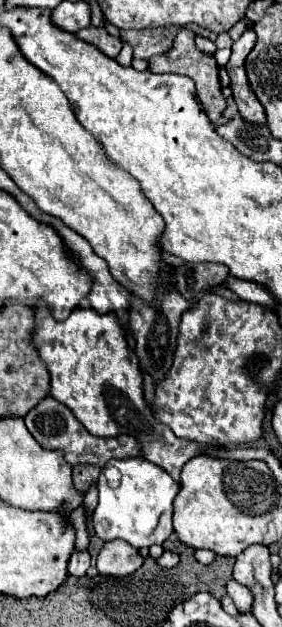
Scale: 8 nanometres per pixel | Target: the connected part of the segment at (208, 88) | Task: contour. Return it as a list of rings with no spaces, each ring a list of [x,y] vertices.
[[[181,29],[177,39],[175,39],[175,45],[169,53],[165,55],[155,55],[155,59],[149,59],[149,71],[151,73],[181,73],[181,75],[187,75],[195,81],[197,85],[197,95],[199,95],[199,101],[207,113],[207,117],[215,123],[223,111],[227,109],[227,101],[221,93],[221,83],[219,83],[219,65],[215,61],[213,55],[205,55],[201,51],[195,49],[195,43],[193,43],[193,33],[187,31],[187,29]]]

